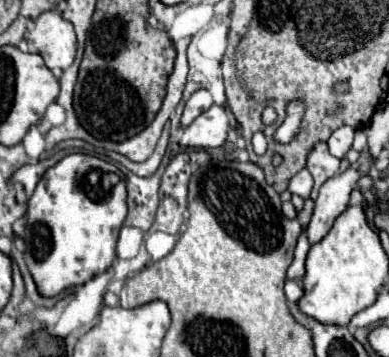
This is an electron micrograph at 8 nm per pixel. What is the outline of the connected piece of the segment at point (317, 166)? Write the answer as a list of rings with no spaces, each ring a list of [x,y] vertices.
[[[317,143],[317,145],[309,151],[305,169],[307,169],[307,171],[313,175],[313,179],[315,179],[315,187],[313,187],[313,191],[311,191],[311,199],[317,197],[319,187],[321,187],[329,177],[333,177],[333,175],[339,173],[339,165],[341,165],[341,161],[329,153],[327,143]]]

